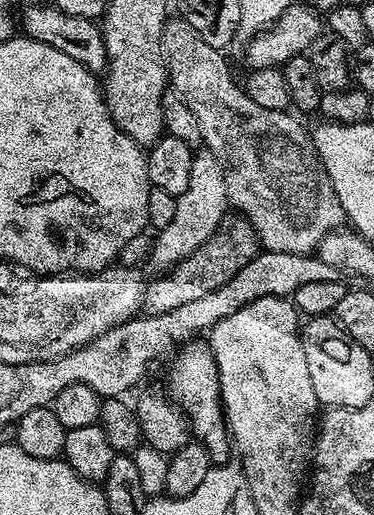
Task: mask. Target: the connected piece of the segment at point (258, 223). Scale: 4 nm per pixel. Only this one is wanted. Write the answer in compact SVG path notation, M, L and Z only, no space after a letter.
M182 18L168 19L167 25L163 28L161 34L161 50L163 57L167 63L167 78L170 87L185 102L185 106L189 106L189 110L193 110L194 116L197 117L197 126L201 126L201 138L203 139L202 147L206 149L211 156L214 157L216 163L222 169L223 182L227 191L228 205L238 215L243 216L253 226L253 230L257 234L260 245L269 252L288 252L289 254L311 254L319 247L319 243L327 234L335 229L342 229L345 224L343 215L343 207L337 198L337 194L333 190L333 186L329 182L329 174L323 169L322 162L319 161L319 154L315 151L315 142L310 131L303 129L303 124L298 120L298 115L290 116L290 111L281 109L266 109L263 106L253 102L244 89L231 77L231 70L227 66L227 60L222 56L220 49L214 44L205 42L205 38L201 38L201 34L197 34L197 30L193 30L193 26L189 26L189 22L185 22Z

